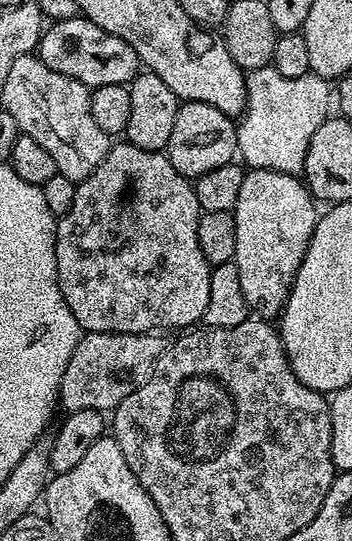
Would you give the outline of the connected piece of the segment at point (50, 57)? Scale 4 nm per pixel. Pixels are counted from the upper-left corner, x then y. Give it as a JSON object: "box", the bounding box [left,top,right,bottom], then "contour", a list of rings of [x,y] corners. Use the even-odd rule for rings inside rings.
{"box":[38,16,142,88],"contour":[[[83,16],[53,21],[40,37],[38,56],[46,68],[54,68],[54,72],[62,72],[62,76],[70,76],[89,88],[102,84],[128,86],[142,70],[140,57],[126,40],[98,28],[98,24]]]}

